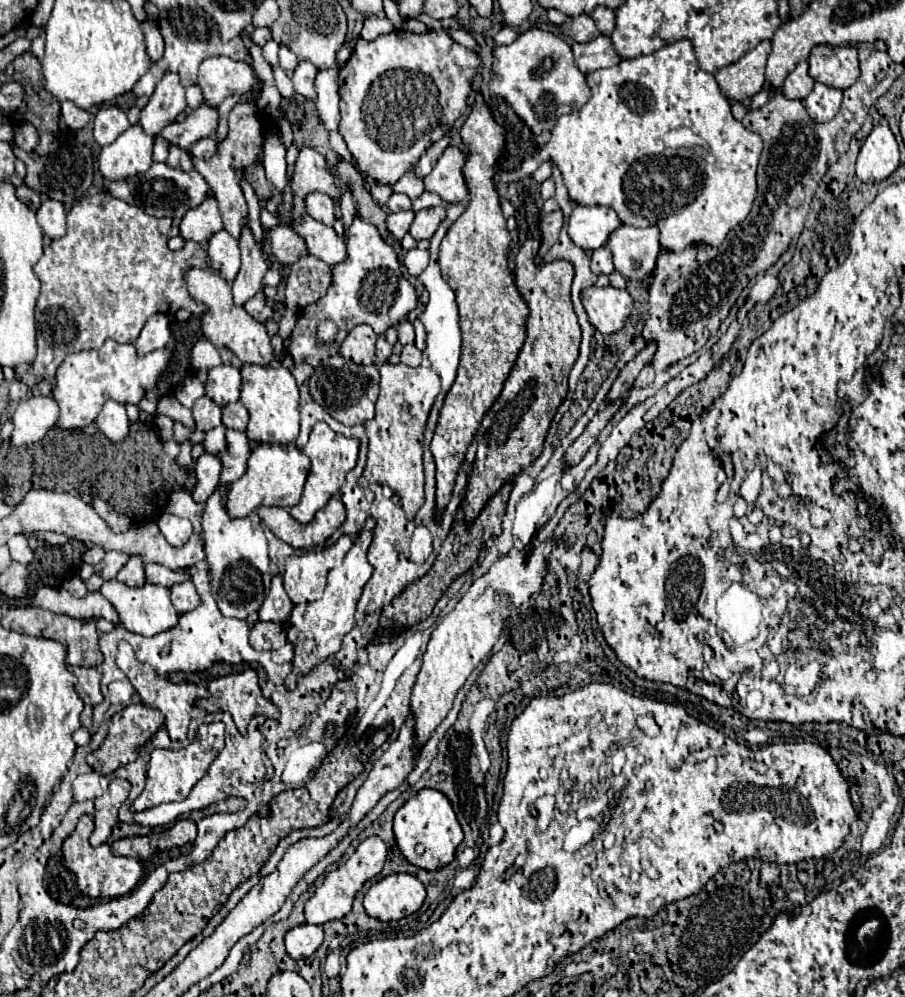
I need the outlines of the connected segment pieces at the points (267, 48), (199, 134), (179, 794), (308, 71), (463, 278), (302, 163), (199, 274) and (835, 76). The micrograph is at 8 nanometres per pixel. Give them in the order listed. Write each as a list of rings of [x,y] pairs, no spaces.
[[[273,39],[263,45],[263,57],[265,57],[265,61],[267,61],[273,69],[279,67],[279,63],[277,63],[277,59],[279,59],[279,45],[277,45]]]
[[[201,103],[183,123],[171,123],[167,125],[161,135],[171,143],[181,149],[191,147],[195,141],[203,137],[213,137],[219,127],[219,109],[209,107],[209,103]]]
[[[219,721],[219,723],[203,725],[197,731],[197,739],[185,749],[179,749],[179,751],[153,749],[151,761],[149,761],[149,771],[147,771],[147,785],[145,785],[143,793],[133,801],[131,811],[137,813],[137,811],[145,811],[149,807],[161,805],[161,803],[183,801],[189,795],[189,791],[193,789],[193,785],[209,771],[209,765],[223,749],[223,735],[225,735],[225,725]]]
[[[301,61],[295,71],[293,71],[293,81],[297,81],[297,93],[301,93],[305,99],[315,101],[315,77],[317,77],[317,67],[309,61]]]
[[[477,95],[475,107],[461,127],[461,137],[469,147],[469,157],[463,173],[471,203],[451,225],[439,251],[443,279],[457,295],[459,323],[463,333],[463,351],[457,379],[445,397],[431,441],[431,453],[437,465],[437,503],[445,505],[451,499],[455,477],[465,461],[465,451],[471,445],[483,415],[493,407],[497,395],[501,393],[501,387],[505,385],[505,379],[509,377],[509,371],[513,369],[513,363],[517,361],[527,335],[529,307],[525,299],[521,299],[513,271],[507,263],[511,237],[505,227],[499,195],[493,185],[495,159],[499,157],[505,143],[503,135],[505,129],[493,121],[489,109],[483,103],[483,97]]]
[[[307,145],[301,147],[301,151],[297,155],[289,189],[293,195],[291,219],[301,219],[301,215],[307,215],[305,213],[305,199],[311,193],[329,195],[335,201],[335,216],[337,218],[342,216],[340,212],[341,191],[339,191],[337,179],[329,173],[325,157]]]
[[[211,263],[209,267],[205,267],[205,271],[201,271],[201,267],[191,267],[185,273],[185,283],[189,295],[197,299],[197,303],[203,303],[207,307],[207,311],[201,315],[201,331],[217,349],[233,351],[241,359],[241,363],[267,365],[273,361],[273,349],[269,345],[271,337],[267,335],[265,325],[249,317],[243,307],[233,307],[233,295],[229,295],[229,283],[221,279],[221,275],[217,275],[217,269],[213,269]]]
[[[815,45],[809,55],[809,75],[837,89],[851,87],[859,77],[857,49],[853,45]]]

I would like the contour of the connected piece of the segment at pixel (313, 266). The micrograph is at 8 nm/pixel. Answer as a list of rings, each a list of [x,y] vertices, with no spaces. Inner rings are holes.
[[[313,255],[301,257],[295,265],[291,265],[291,275],[285,287],[287,309],[299,313],[303,307],[313,305],[325,291],[331,287],[333,269],[321,261],[313,259]]]

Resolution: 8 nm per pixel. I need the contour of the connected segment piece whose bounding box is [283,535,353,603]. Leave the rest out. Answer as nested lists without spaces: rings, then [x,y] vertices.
[[[343,535],[333,547],[308,551],[303,555],[291,555],[285,559],[283,587],[289,599],[293,603],[317,601],[327,585],[327,573],[343,561],[351,545],[351,539]]]

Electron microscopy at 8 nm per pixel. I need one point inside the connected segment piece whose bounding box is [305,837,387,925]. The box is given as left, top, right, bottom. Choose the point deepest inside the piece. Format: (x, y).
(332, 900)

